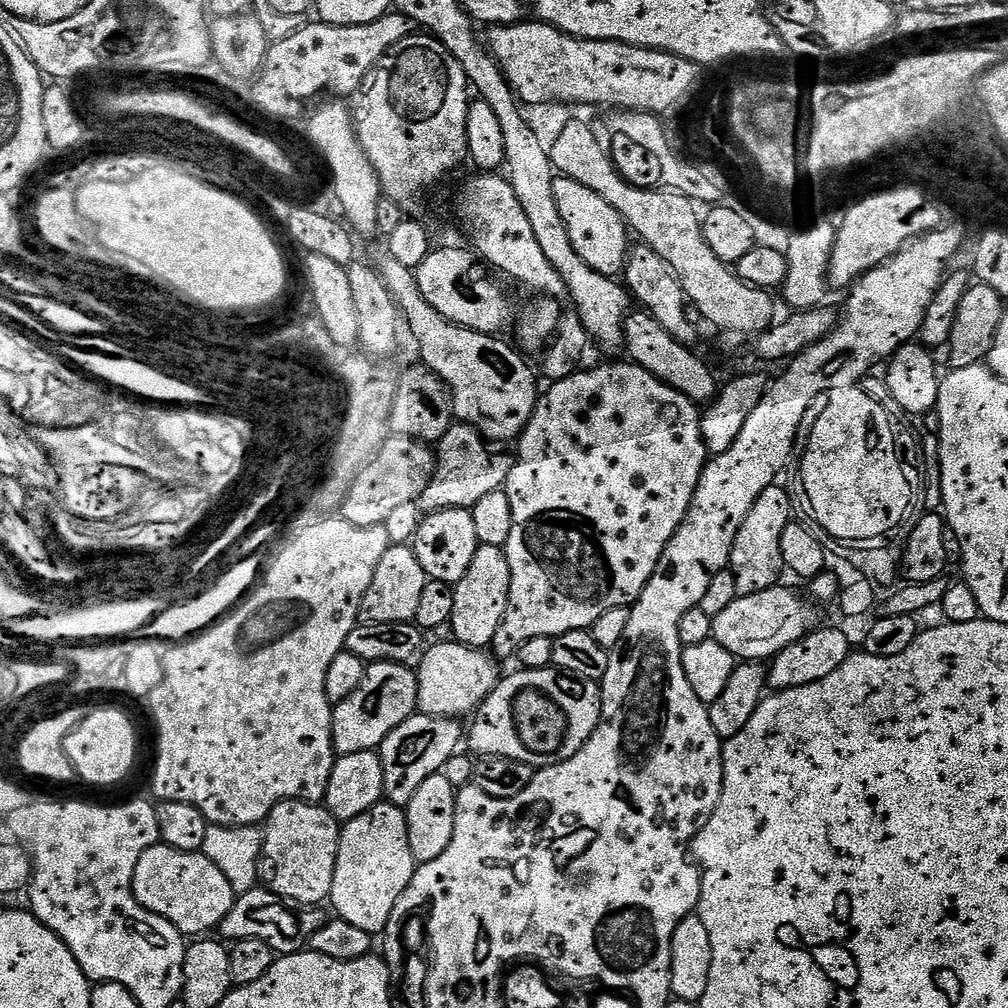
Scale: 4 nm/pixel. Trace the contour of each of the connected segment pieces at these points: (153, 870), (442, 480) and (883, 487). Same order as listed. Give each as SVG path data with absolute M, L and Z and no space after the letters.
M163 842L147 848L142 858L138 858L132 893L146 911L166 918L188 938L211 933L208 931L223 921L238 899L226 874L222 874L222 870L218 870L203 851L183 852Z
M453 423L435 445L434 467L430 482L420 495L421 513L437 512L443 508L471 509L486 494L499 492L508 480L513 461L496 452L488 452L489 445L476 429L468 424Z
M845 383L843 388L834 388L827 393L824 409L818 414L818 422L814 422L812 433L806 438L808 444L804 448L804 457L800 460L800 480L804 483L804 492L808 495L808 500L812 506L812 512L816 515L816 520L839 542L874 542L879 538L884 538L887 532L892 531L904 518L908 512L908 507L912 504L912 486L908 482L908 476L904 473L904 468L900 465L900 456L896 453L896 436L892 433L892 420L888 417L888 412L883 408L881 401L877 399L871 391L863 392L856 388L855 383Z

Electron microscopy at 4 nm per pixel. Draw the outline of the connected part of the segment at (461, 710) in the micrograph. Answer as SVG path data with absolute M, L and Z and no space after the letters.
M455 642L436 644L430 648L418 660L420 668L416 672L417 709L425 716L449 718L464 718L464 715L467 717L475 713L497 680L501 679L502 672L496 669L497 661L487 651L467 648L466 645Z

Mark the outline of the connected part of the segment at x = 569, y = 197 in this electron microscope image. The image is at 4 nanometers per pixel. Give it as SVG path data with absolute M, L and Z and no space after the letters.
M557 175L554 179L554 202L558 202L558 214L562 214L562 222L566 222L566 230L578 258L582 258L586 266L598 270L598 274L619 277L630 251L630 229L618 210L614 210L606 198L594 194L594 190L562 175Z

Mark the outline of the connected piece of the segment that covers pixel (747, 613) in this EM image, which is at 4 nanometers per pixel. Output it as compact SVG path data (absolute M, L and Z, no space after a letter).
M784 587L737 596L726 610L722 610L722 614L712 617L711 639L726 646L726 650L730 650L730 654L740 662L771 661L780 651L798 642L821 623L820 616L811 599L803 600L794 589Z

